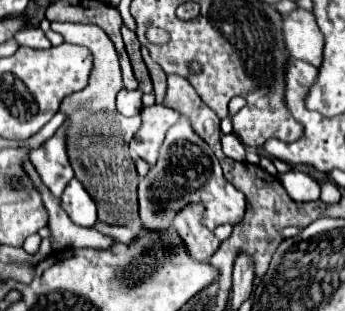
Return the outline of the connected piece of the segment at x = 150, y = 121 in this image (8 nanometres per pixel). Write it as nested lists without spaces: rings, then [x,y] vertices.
[[[153,105],[153,107],[143,107],[141,117],[143,117],[141,129],[131,139],[129,153],[132,159],[140,157],[149,165],[155,165],[165,133],[179,119],[179,113],[167,109],[165,105]]]

